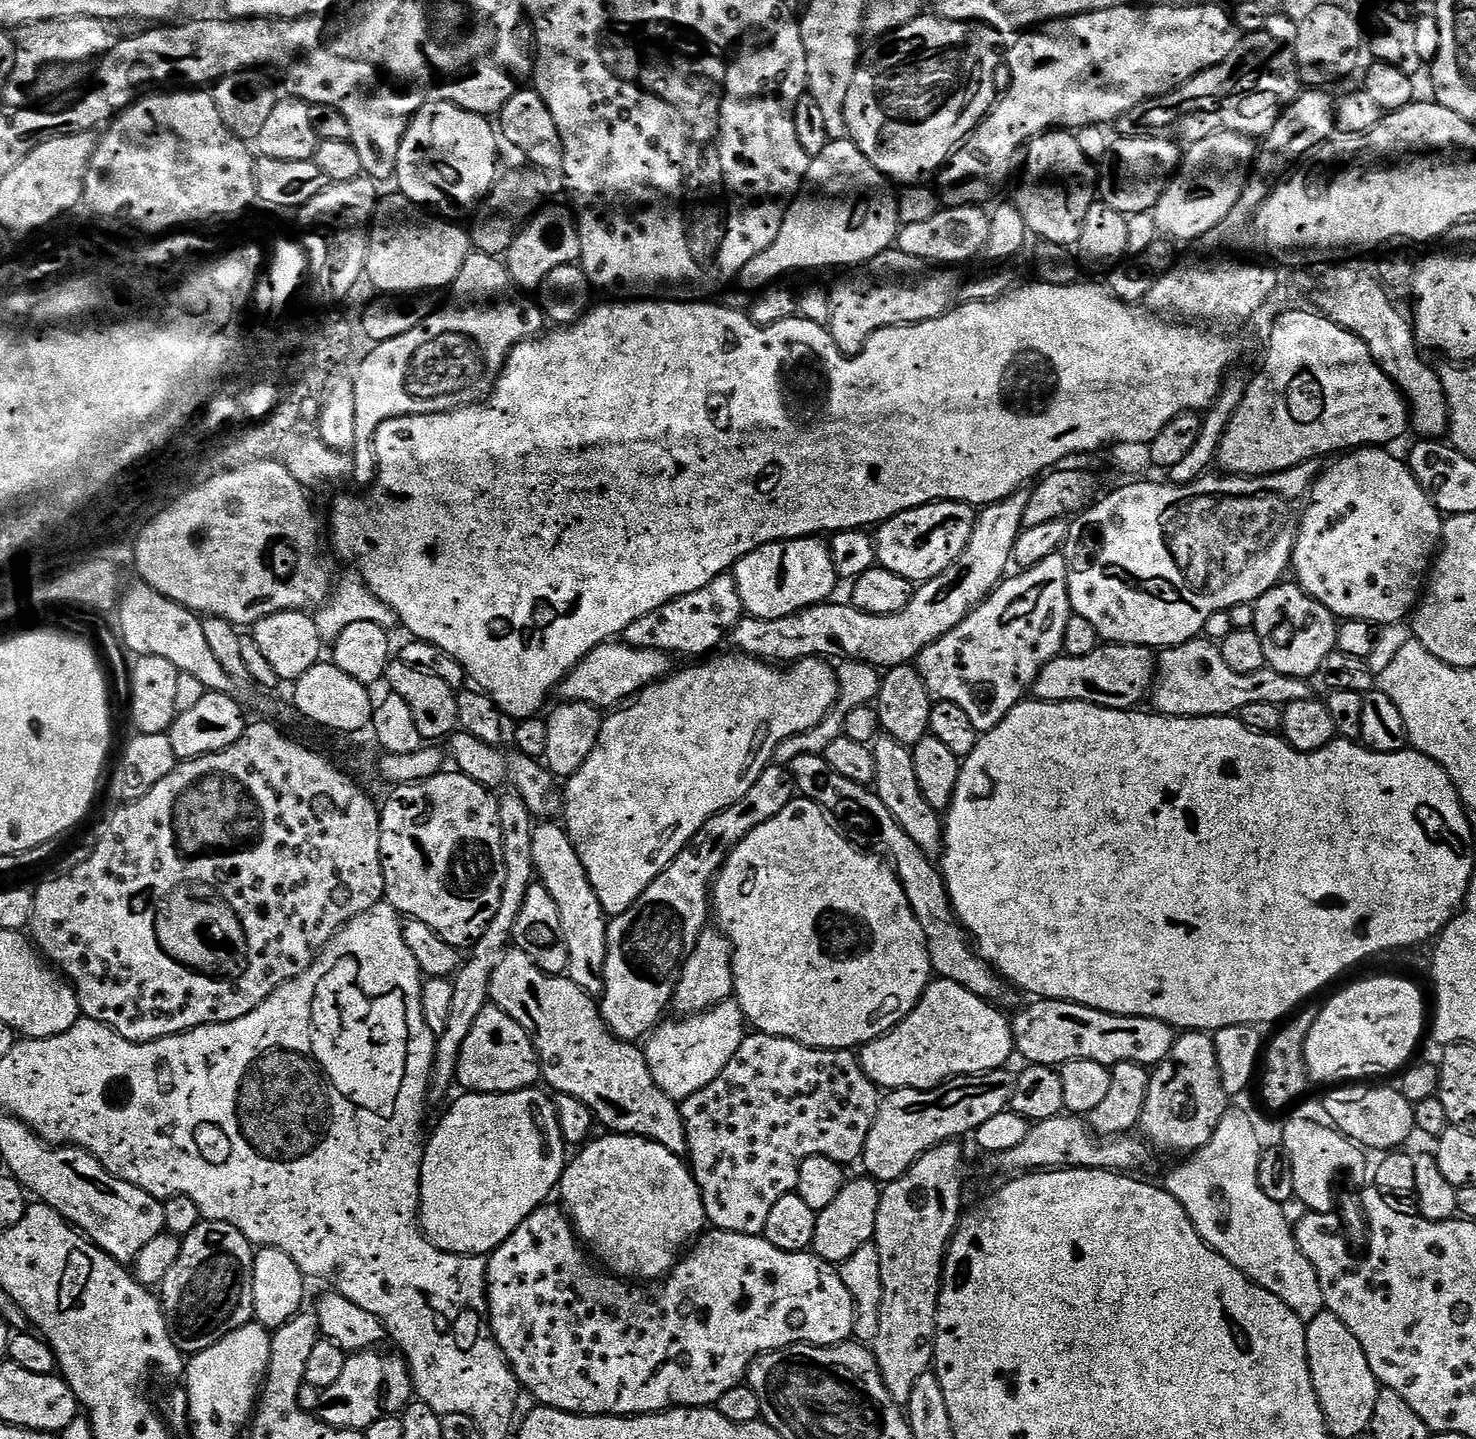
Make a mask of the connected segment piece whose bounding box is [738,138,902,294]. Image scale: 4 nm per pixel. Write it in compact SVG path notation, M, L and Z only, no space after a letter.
M829 140L822 154L811 157L806 177L809 185L820 188L820 196L804 196L800 194L788 205L784 213L782 230L778 230L778 238L762 254L750 258L746 266L742 266L738 277L743 291L748 294L759 294L771 288L783 278L787 272L808 272L811 268L848 268L851 264L864 266L876 259L878 254L889 251L895 245L896 236L901 230L900 202L897 193L892 193L893 185L887 176L866 158L852 141Z

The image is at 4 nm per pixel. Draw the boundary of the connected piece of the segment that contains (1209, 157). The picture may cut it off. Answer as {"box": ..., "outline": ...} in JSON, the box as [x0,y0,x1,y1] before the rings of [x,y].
{"box":[1154,131,1258,242],"outline":[[[1222,131],[1210,134],[1201,140],[1191,141],[1183,153],[1180,166],[1174,175],[1164,184],[1164,193],[1156,203],[1154,215],[1156,228],[1161,237],[1169,241],[1192,240],[1198,242],[1210,230],[1214,230],[1234,210],[1234,202],[1242,198],[1242,190],[1248,182],[1250,169],[1258,156],[1258,144],[1251,136],[1244,136],[1241,132]]]}

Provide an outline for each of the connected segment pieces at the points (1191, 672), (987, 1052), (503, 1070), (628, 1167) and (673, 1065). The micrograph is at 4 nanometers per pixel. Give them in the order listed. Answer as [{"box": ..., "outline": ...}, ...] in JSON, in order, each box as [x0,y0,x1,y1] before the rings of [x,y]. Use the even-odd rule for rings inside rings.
[{"box":[1150,638,1314,716],"outline":[[[1197,638],[1159,653],[1158,679],[1150,693],[1150,704],[1152,700],[1151,707],[1161,716],[1230,716],[1254,702],[1283,706],[1311,700],[1314,692],[1308,684],[1307,679],[1278,674],[1278,670],[1267,666],[1248,675],[1235,673],[1213,641]]]},{"box":[858,979,1014,1090],"outline":[[[933,979],[927,990],[922,994],[922,998],[914,1006],[914,1010],[910,1010],[910,1014],[906,1018],[902,1018],[902,1022],[898,1022],[898,1026],[894,1026],[884,1036],[879,1036],[877,1040],[872,1040],[859,1049],[858,1059],[862,1070],[871,1078],[873,1084],[881,1090],[895,1090],[897,1088],[913,1088],[914,1090],[930,1090],[936,1088],[939,1084],[945,1083],[954,1076],[979,1076],[982,1072],[995,1072],[1003,1069],[1004,1064],[1011,1056],[1014,1056],[1014,1045],[1012,1042],[1012,1026],[1009,1017],[1003,1016],[999,1012],[995,1003],[978,998],[974,994],[970,994],[970,990],[966,990],[962,986],[958,986],[958,982],[950,982],[949,980]]]},{"box":[456,1006,541,1092],"outline":[[[489,1006],[478,1014],[466,1042],[462,1042],[456,1078],[459,1087],[469,1092],[520,1092],[541,1079],[540,1059],[528,1032],[501,1008]]]},{"box":[558,1134,706,1280],"outline":[[[604,1134],[601,1140],[593,1139],[577,1152],[580,1153],[573,1160],[571,1157],[565,1163],[558,1189],[559,1203],[572,1221],[577,1237],[609,1271],[640,1270],[648,1280],[666,1277],[682,1249],[691,1245],[706,1228],[706,1210],[691,1167],[666,1146],[641,1136]]]},{"box":[642,999,746,1102],"outline":[[[735,999],[724,1000],[705,1012],[676,1019],[653,1028],[642,1051],[654,1082],[672,1100],[682,1102],[698,1094],[698,1090],[710,1086],[710,1082],[722,1074],[726,1062],[730,1062],[738,1046],[742,1046],[746,1021]]]}]

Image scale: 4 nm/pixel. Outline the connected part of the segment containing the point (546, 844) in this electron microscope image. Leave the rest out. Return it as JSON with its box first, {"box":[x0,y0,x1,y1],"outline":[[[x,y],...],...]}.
{"box":[533,822,609,998],"outline":[[[560,822],[537,823],[533,853],[539,883],[550,890],[550,898],[558,906],[558,918],[562,918],[562,934],[568,943],[566,975],[593,998],[599,998],[604,994],[606,978],[609,917],[602,910],[602,902],[598,902],[598,894],[594,894],[594,886],[590,886],[586,866],[582,866],[582,858],[578,858],[578,850],[574,850],[574,842],[570,842],[568,830]]]}

